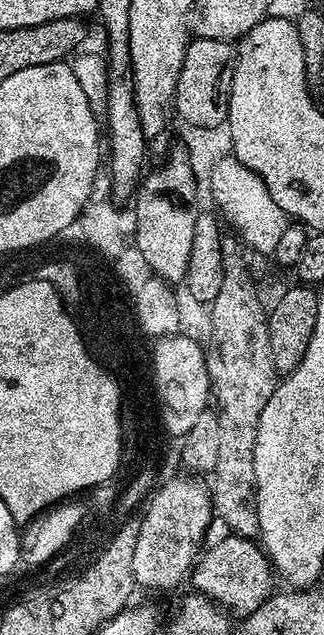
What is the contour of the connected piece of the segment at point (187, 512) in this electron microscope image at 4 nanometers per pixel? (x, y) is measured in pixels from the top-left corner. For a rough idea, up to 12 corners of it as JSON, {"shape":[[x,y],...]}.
{"shape":[[190,474],[144,504],[135,585],[174,588],[200,555],[212,492]]}

